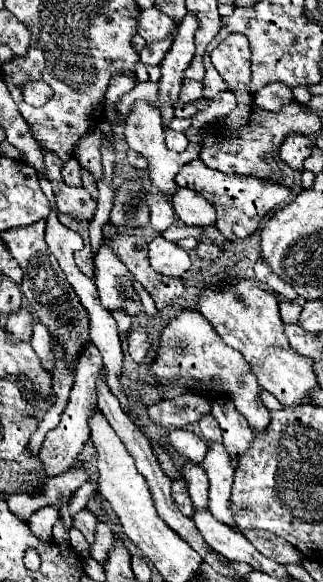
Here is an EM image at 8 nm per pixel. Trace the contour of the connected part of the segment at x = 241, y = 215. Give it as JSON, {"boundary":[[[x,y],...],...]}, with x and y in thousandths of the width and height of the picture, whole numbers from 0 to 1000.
{"boundary":[[[619,271],[594,275],[557,289],[557,296],[545,299],[545,316],[557,323],[588,323],[588,326],[619,330],[669,357],[669,392],[718,416],[743,412],[743,409],[768,409],[836,361],[861,357],[867,351],[879,351],[916,337],[898,323],[867,320],[830,306],[824,309],[743,306],[743,302],[706,302],[706,299],[669,296],[669,292],[632,285],[632,278]]]}

